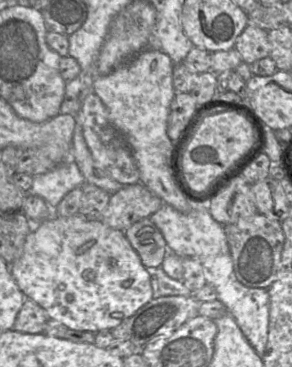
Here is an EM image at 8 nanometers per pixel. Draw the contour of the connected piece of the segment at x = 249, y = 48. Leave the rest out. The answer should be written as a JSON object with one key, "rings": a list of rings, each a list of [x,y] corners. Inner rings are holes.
{"rings":[[[248,24],[237,38],[234,49],[240,54],[243,63],[247,64],[269,57],[268,31]]]}

